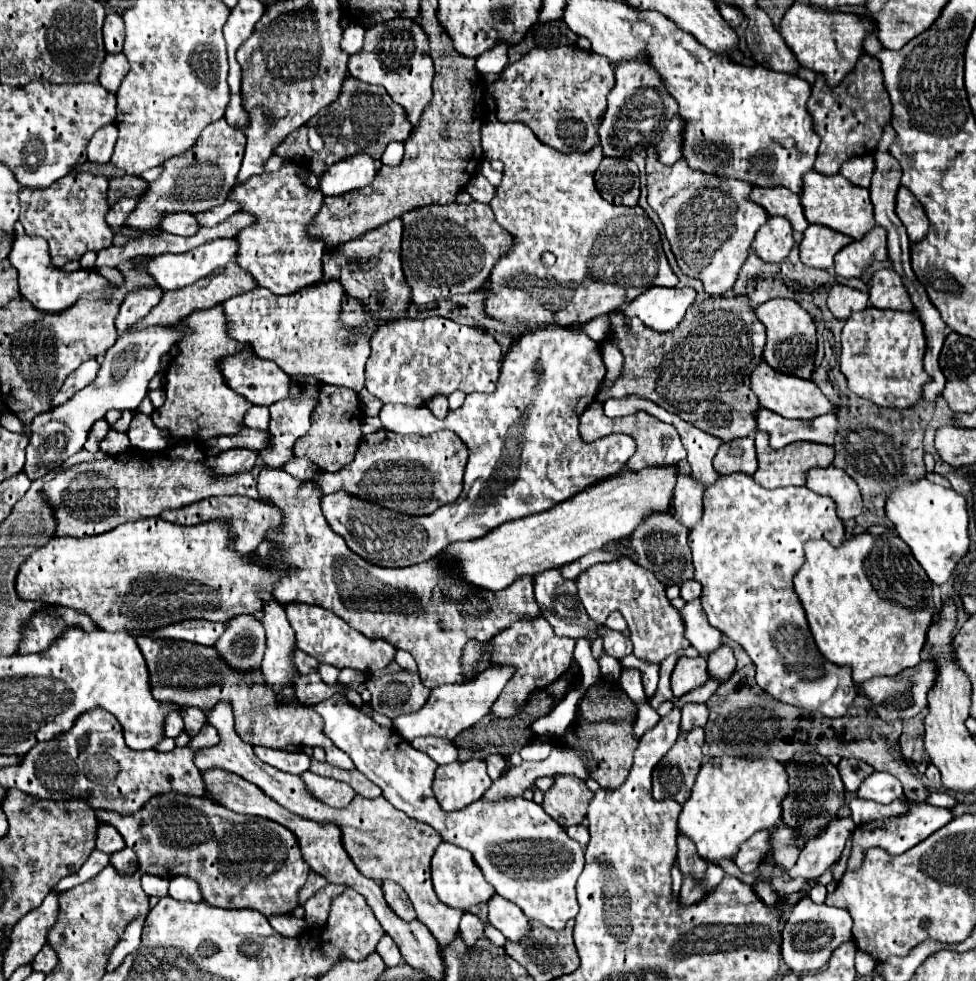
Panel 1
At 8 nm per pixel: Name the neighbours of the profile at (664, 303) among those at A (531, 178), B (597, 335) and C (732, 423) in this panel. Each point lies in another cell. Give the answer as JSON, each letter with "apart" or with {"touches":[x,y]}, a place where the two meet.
{"A":{"touches":[649,288]},"B":"apart","C":{"touches":[666,331]}}

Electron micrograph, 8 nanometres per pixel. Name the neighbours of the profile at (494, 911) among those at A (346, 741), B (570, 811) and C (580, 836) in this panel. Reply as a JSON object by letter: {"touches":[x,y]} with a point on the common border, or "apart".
{"A":{"touches":[514,904]},"B":"apart","C":"apart"}

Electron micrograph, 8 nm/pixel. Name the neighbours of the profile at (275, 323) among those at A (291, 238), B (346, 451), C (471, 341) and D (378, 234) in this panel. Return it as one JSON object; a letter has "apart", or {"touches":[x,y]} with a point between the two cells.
{"A":{"touches":[288,293]},"B":{"touches":[340,385]},"C":{"touches":[366,361]},"D":{"touches":[339,281]}}

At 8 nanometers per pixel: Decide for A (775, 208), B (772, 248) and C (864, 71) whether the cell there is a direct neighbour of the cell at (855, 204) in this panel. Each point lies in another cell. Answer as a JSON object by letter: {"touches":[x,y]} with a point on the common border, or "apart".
{"A":{"touches":[803,209]},"B":"apart","C":{"touches":[824,173]}}

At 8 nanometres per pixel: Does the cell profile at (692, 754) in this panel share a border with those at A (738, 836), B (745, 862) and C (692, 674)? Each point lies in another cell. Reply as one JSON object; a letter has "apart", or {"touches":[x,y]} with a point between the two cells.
{"A":{"touches":[694,781]},"B":"apart","C":"apart"}

